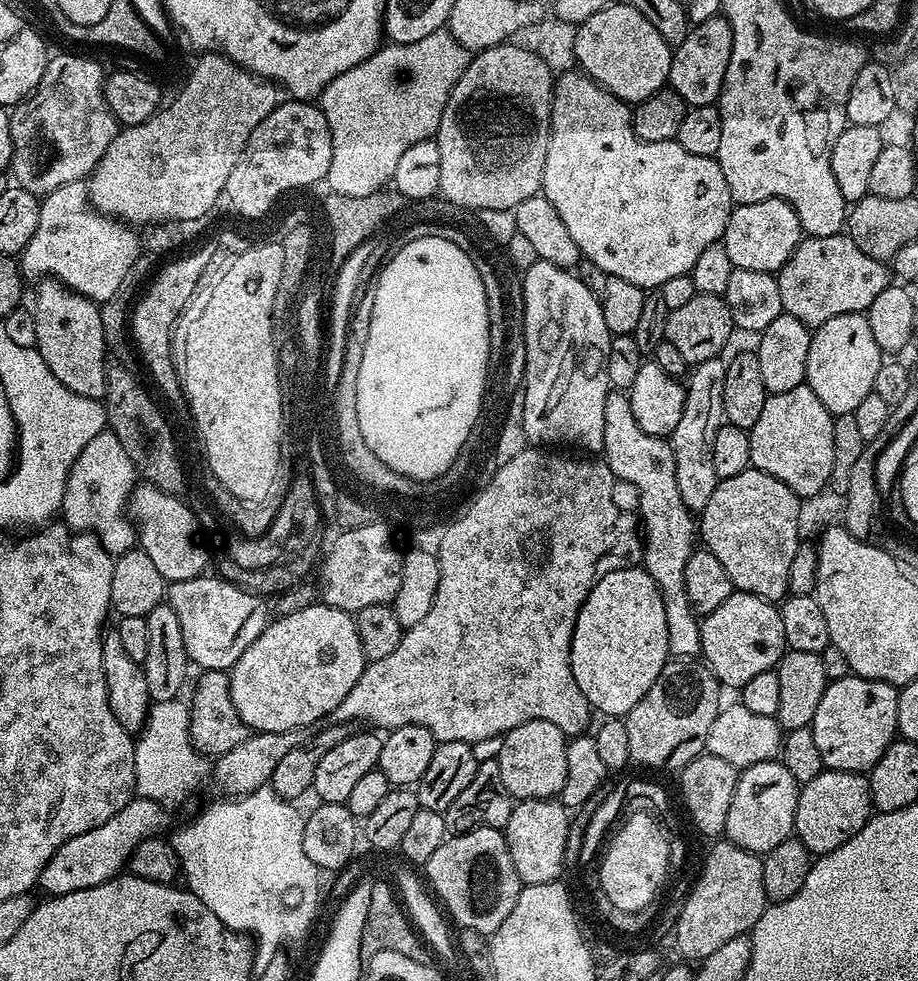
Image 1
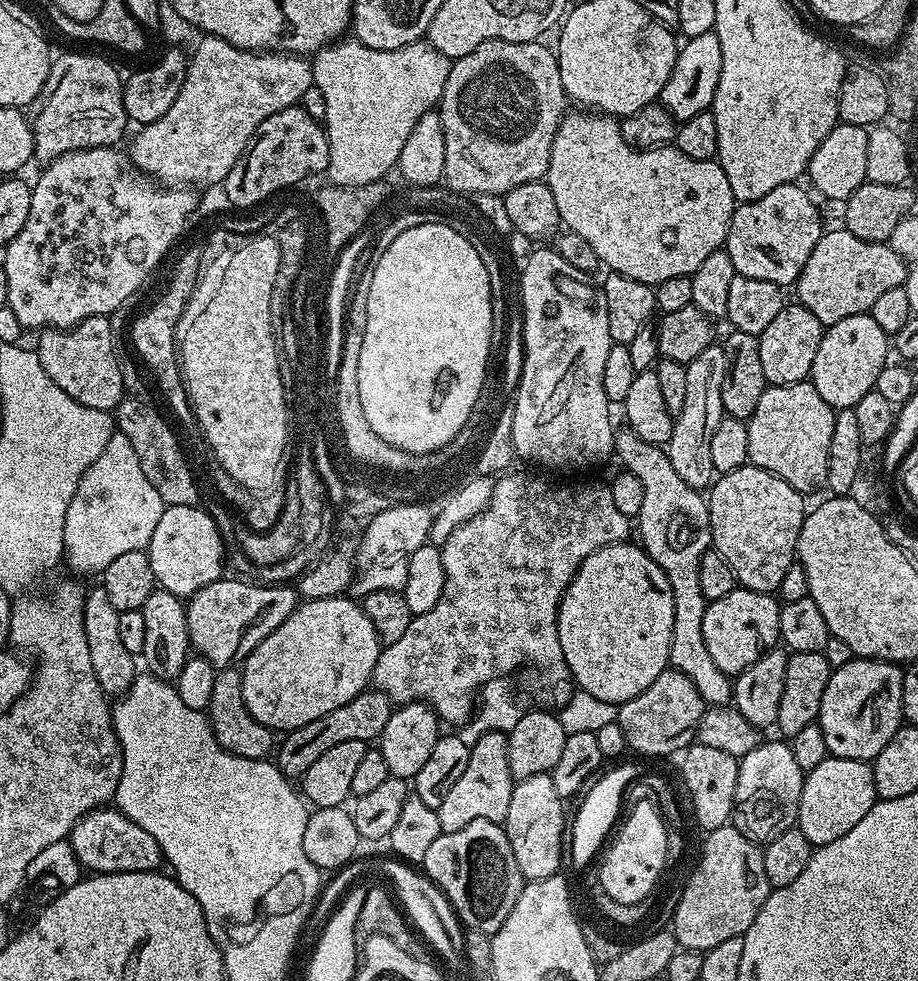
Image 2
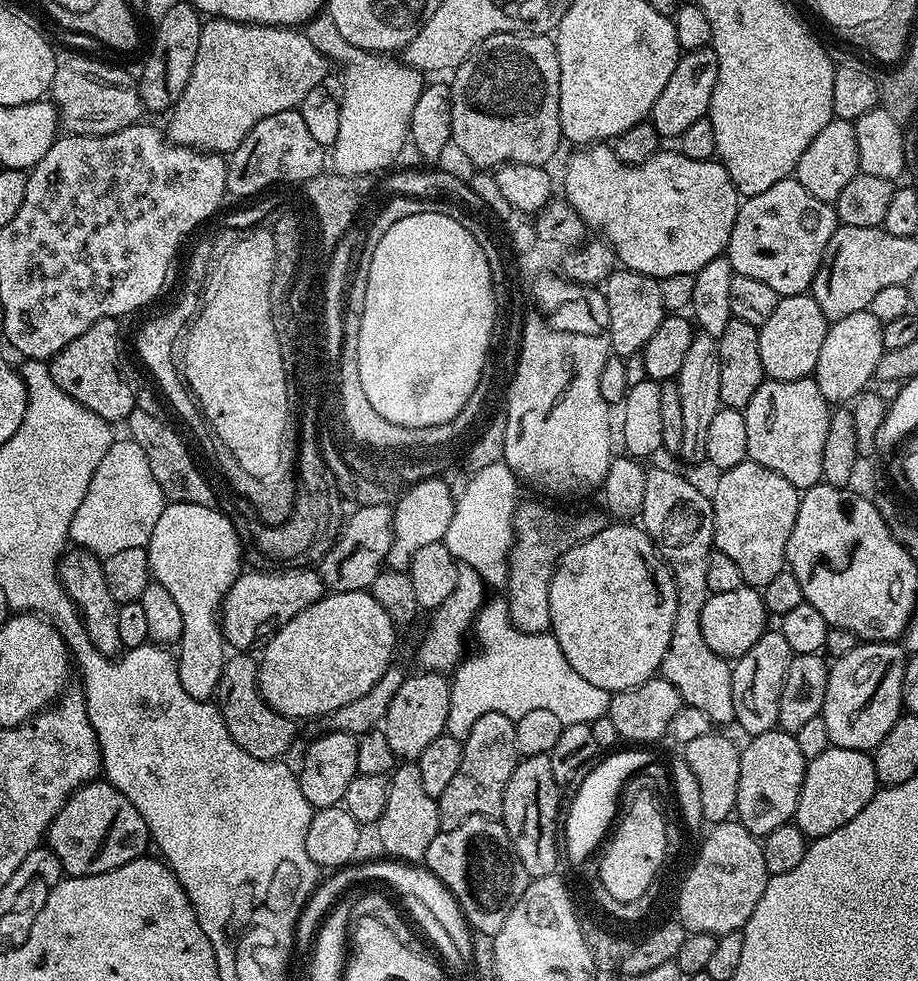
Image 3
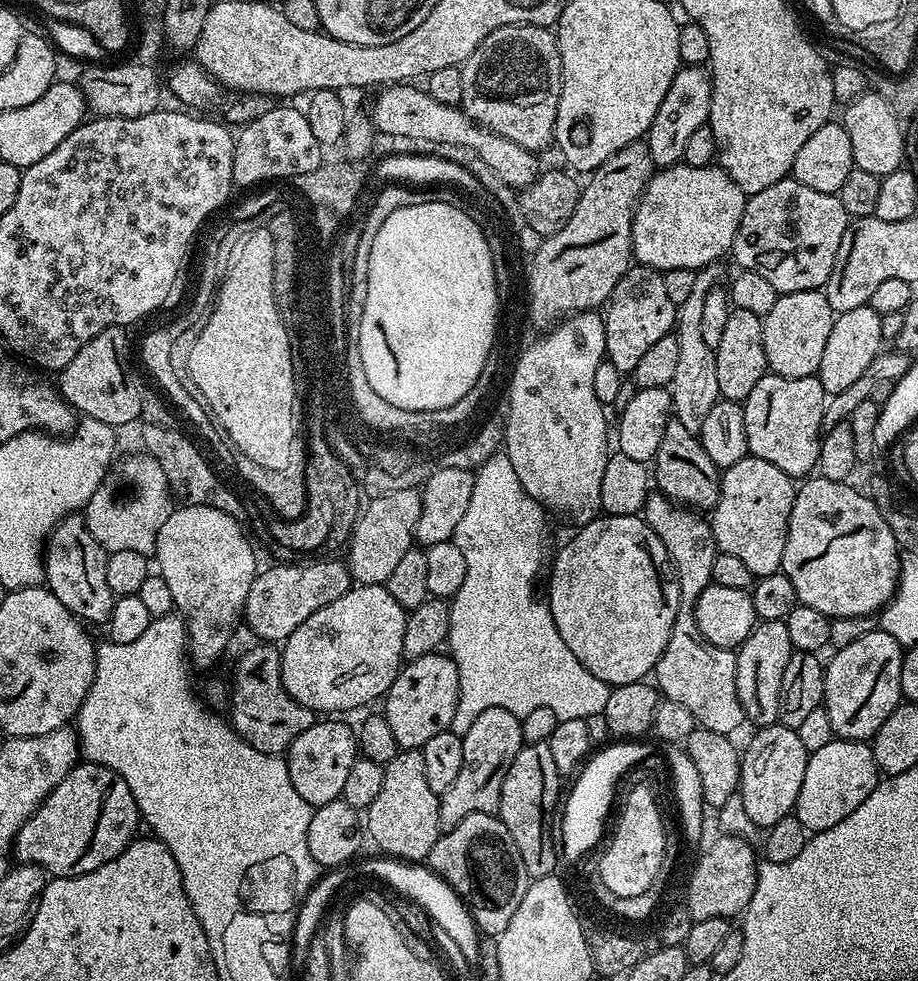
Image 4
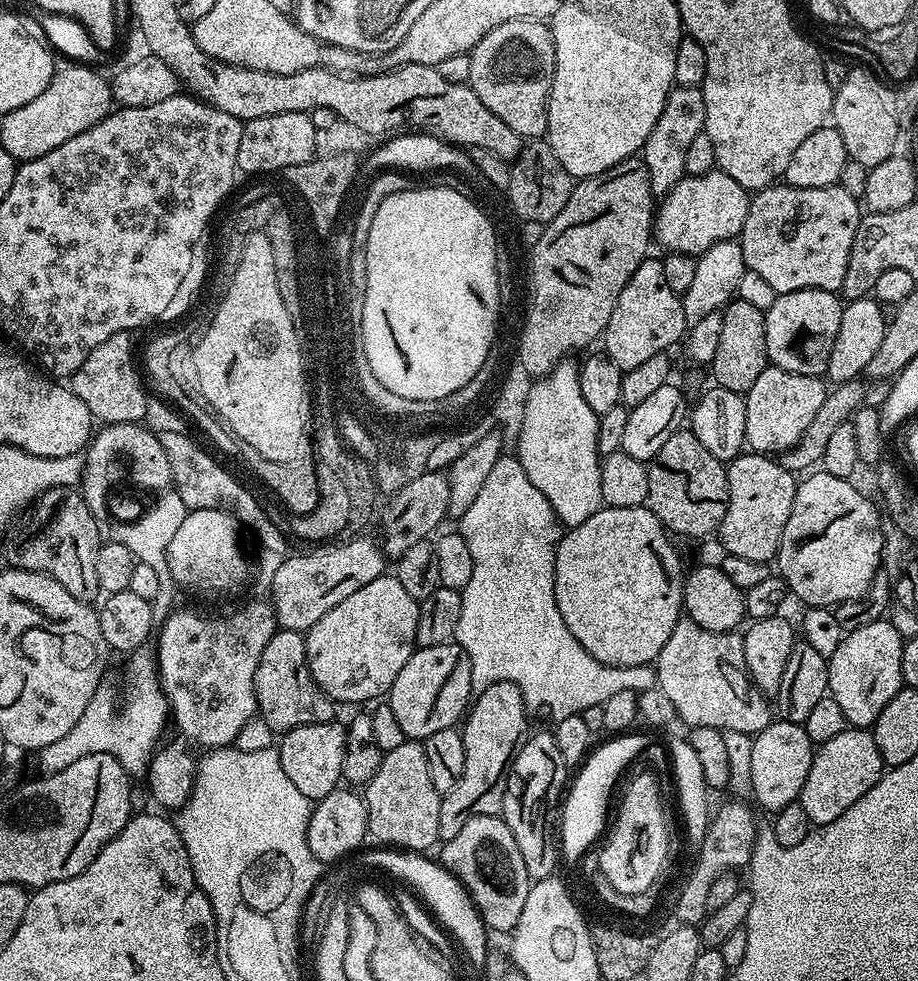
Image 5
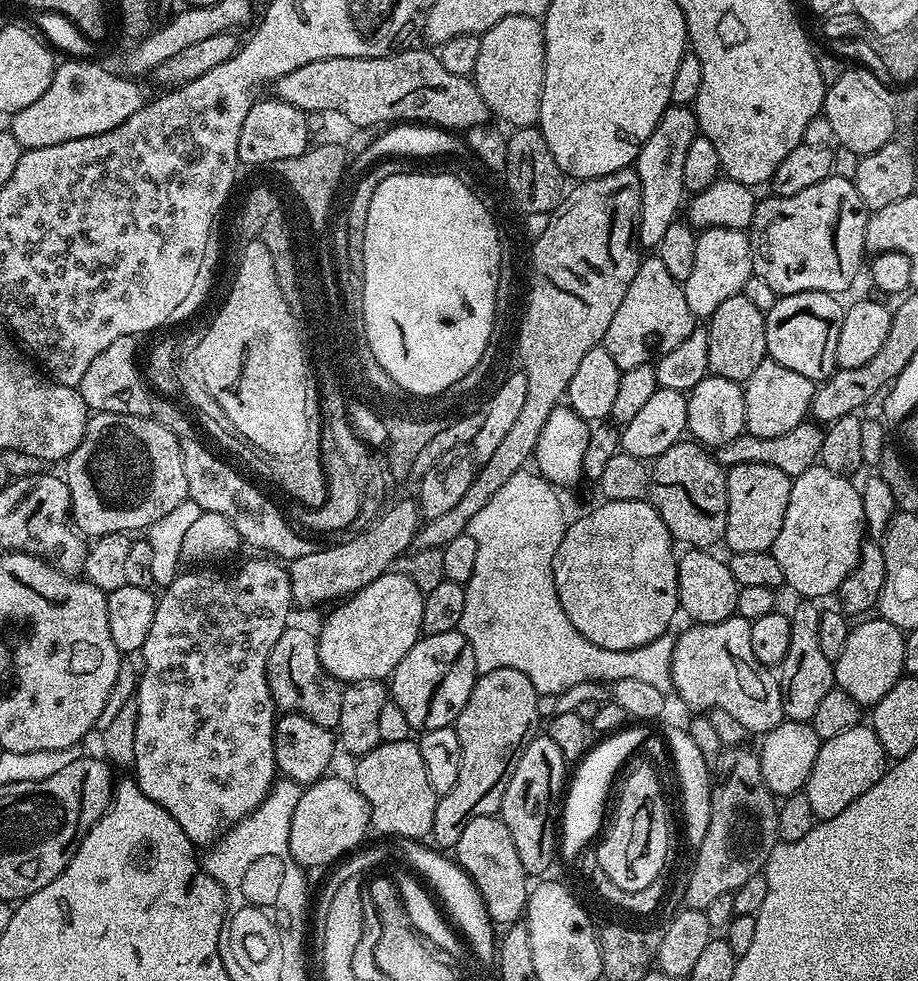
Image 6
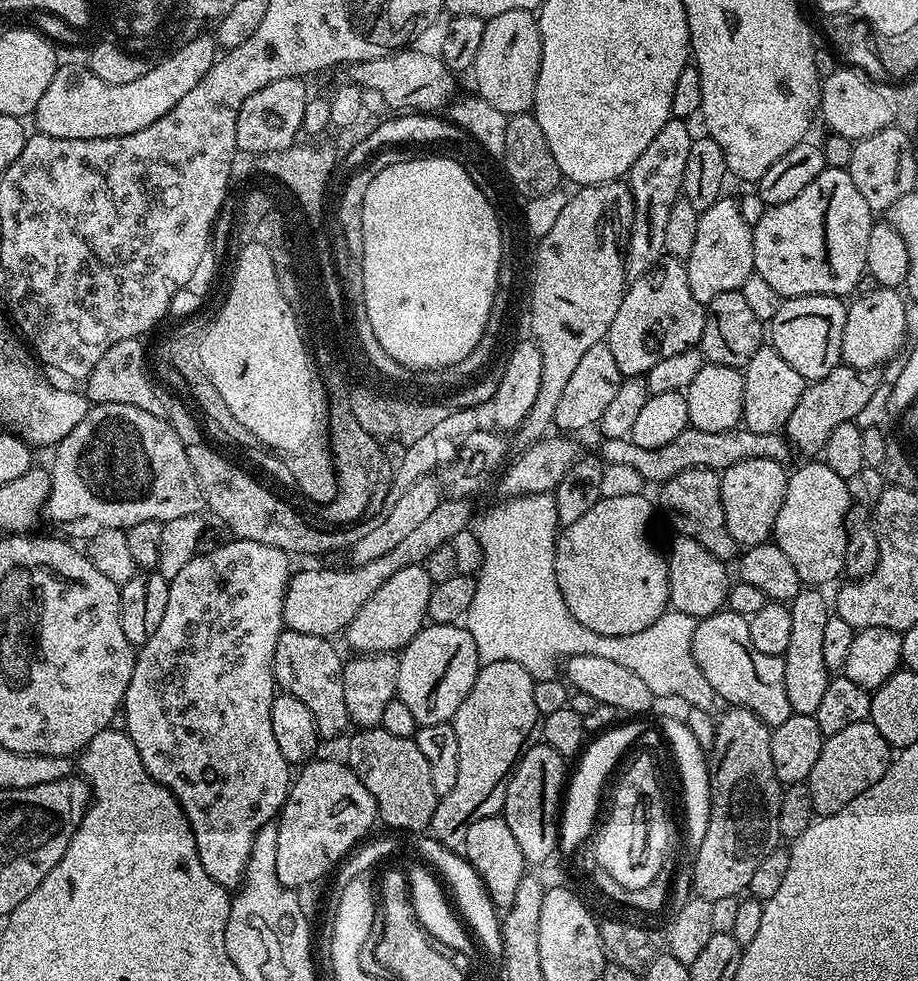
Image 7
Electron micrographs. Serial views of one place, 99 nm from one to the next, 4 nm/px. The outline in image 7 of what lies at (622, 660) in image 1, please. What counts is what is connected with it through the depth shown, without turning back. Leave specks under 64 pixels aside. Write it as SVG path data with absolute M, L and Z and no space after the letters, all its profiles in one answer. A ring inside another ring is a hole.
M647 495L630 498L601 498L578 522L567 525L556 537L556 577L558 590L574 614L574 618L586 630L607 636L638 634L646 626L654 626L658 618L669 607L668 562L663 551L652 545L648 527L652 524L652 504Z

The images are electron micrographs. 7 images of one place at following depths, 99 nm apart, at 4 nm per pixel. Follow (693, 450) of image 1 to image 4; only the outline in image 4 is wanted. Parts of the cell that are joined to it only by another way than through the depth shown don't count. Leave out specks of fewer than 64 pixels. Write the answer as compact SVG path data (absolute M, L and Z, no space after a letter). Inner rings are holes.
M719 263L708 264L696 272L694 291L686 302L676 309L676 326L674 334L678 338L678 367L674 369L674 378L670 385L672 393L672 410L674 418L686 426L686 430L699 433L702 422L706 422L706 414L710 414L710 406L721 399L718 390L718 366L713 348L706 346L702 339L702 305L706 302L706 294L721 283Z

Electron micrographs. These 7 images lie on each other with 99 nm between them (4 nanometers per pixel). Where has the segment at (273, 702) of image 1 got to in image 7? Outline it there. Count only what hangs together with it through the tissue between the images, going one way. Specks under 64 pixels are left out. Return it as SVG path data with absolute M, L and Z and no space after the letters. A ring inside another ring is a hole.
M423 564L398 570L390 582L378 586L370 602L366 602L366 606L362 606L362 610L358 610L356 617L348 623L346 637L353 648L351 651L356 654L399 653L425 627L432 588L432 579L430 574L426 574Z

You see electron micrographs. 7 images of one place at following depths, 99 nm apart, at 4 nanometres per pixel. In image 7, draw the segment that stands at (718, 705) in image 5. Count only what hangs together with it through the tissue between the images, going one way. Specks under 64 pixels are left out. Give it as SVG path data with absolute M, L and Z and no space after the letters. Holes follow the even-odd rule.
M721 610L713 616L703 617L694 630L692 653L702 674L706 674L706 682L710 682L710 686L714 686L714 690L718 690L718 694L722 694L722 698L729 705L748 708L771 729L777 728L779 724L786 722L786 718L794 715L790 706L790 698L786 696L783 659L762 654L754 647L754 642L750 642L750 626L747 616Z

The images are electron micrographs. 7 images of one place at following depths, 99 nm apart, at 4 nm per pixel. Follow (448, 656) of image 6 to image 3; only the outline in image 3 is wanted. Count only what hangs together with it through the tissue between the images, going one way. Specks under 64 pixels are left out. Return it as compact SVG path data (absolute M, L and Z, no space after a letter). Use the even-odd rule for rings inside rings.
M416 670L408 674L398 692L394 694L382 723L386 739L390 741L390 750L394 750L397 761L419 761L422 750L434 742L434 738L445 735L446 718L450 714L449 677L427 670Z

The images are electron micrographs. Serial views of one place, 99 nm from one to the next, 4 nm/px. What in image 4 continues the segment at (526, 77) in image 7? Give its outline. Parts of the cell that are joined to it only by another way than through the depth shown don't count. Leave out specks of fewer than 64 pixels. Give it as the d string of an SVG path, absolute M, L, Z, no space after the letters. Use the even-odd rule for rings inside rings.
M507 24L494 30L460 68L462 98L459 107L476 124L540 154L556 135L560 97L560 46L551 27Z

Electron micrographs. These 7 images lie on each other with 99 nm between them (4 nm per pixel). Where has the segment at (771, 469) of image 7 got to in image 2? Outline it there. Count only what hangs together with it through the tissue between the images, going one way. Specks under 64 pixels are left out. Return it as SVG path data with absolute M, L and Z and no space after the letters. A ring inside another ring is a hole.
M749 462L743 468L723 473L711 485L706 499L712 527L711 547L730 566L730 570L736 576L737 585L755 592L775 593L786 570L790 570L790 566L796 560L796 543L806 515L805 497L782 478L756 468Z

